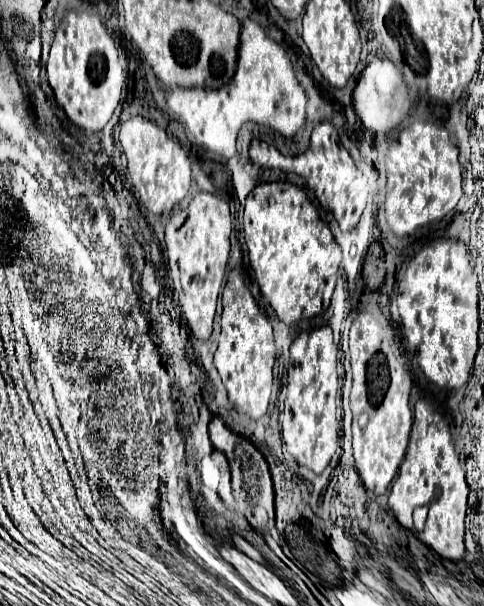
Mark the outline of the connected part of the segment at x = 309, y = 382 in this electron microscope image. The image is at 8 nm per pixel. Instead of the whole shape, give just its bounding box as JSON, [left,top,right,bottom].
[282,325,340,473]

